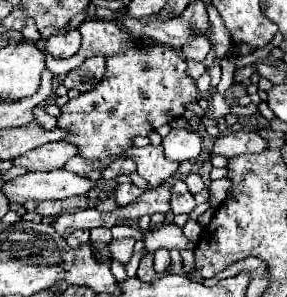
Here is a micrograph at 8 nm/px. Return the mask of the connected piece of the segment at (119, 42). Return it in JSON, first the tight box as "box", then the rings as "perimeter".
{"box":[47,18,131,76],"perimeter":[[[91,18],[85,20],[79,26],[79,32],[83,36],[83,44],[75,56],[69,60],[57,60],[47,54],[47,70],[55,76],[65,76],[69,70],[77,68],[85,58],[89,56],[113,56],[113,54],[123,54],[131,44],[127,44],[129,34],[119,28],[117,22],[111,20],[99,20]]]}

